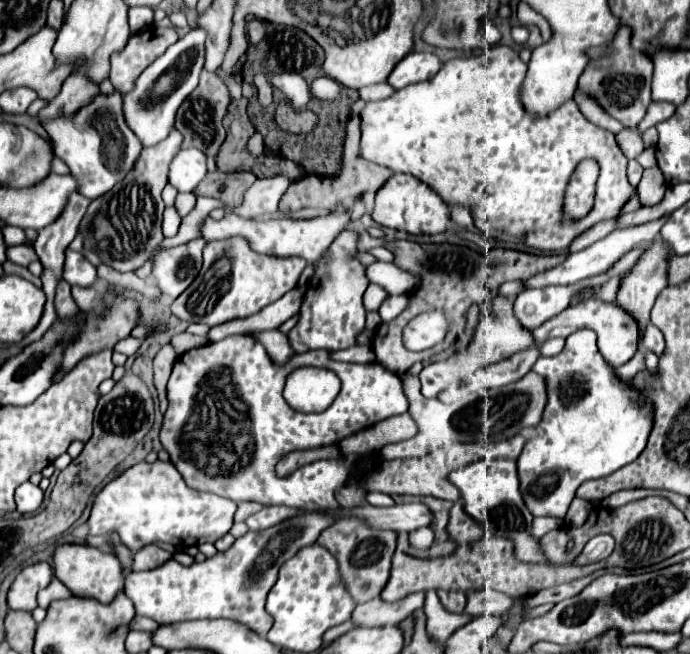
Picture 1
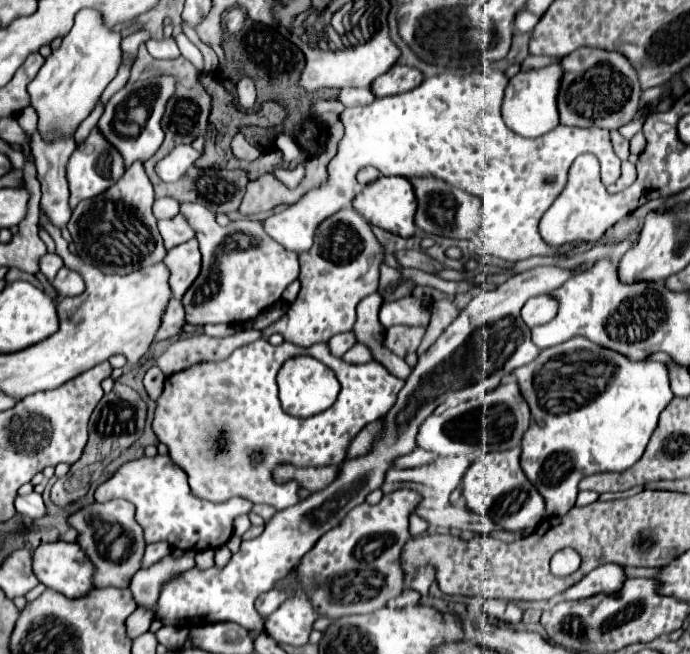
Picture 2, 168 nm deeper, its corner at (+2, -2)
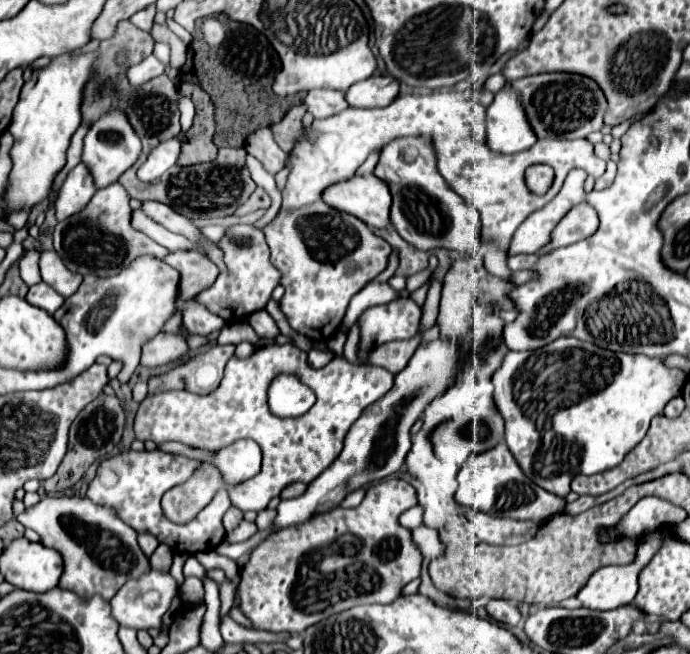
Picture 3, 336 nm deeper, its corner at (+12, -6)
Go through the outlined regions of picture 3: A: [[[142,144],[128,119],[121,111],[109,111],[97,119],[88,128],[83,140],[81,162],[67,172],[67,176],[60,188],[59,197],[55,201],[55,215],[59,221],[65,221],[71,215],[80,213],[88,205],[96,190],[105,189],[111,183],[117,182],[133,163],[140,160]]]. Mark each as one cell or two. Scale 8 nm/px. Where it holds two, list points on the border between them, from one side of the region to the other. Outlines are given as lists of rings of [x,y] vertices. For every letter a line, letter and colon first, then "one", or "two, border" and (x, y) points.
A: two, border (81, 161), (89, 172), (96, 189)

